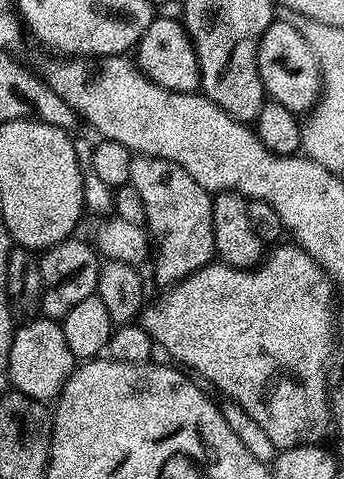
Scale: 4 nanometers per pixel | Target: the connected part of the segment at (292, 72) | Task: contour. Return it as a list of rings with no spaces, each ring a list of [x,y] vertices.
[[[274,20],[257,45],[257,71],[265,85],[266,95],[281,102],[283,108],[294,112],[308,112],[321,97],[321,69],[313,57],[313,50],[305,45],[305,37],[291,24]]]

